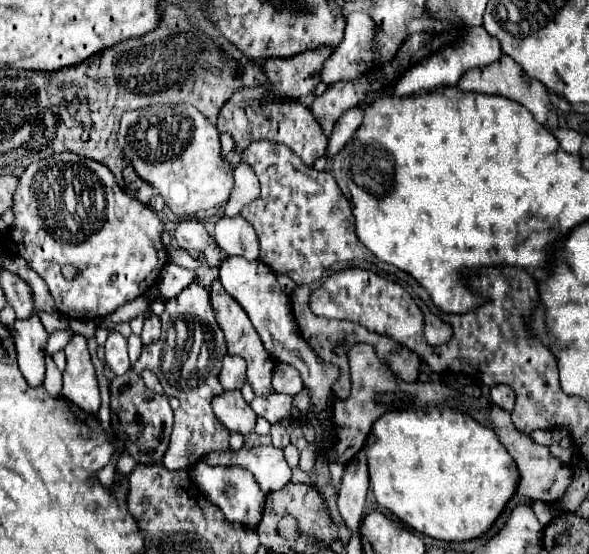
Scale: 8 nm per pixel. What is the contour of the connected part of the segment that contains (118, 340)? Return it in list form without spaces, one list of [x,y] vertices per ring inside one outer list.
[[[110,331],[106,339],[106,365],[116,373],[122,375],[130,369],[130,359],[126,351],[126,337],[118,331]]]

